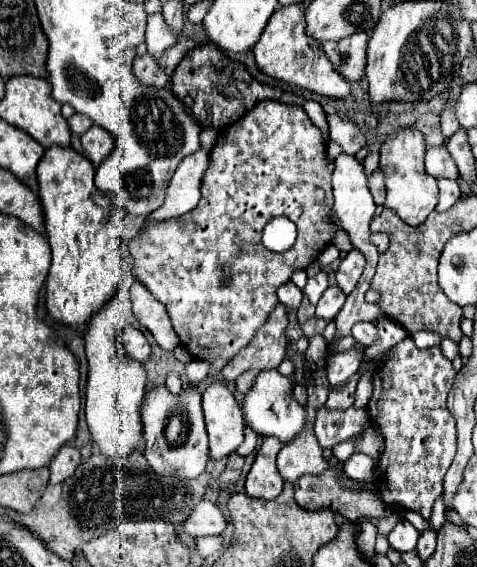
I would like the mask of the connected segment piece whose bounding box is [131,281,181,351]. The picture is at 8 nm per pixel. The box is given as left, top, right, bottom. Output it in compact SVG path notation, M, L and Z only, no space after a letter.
M139 281L131 285L131 303L133 303L133 313L137 321L155 337L161 349L173 351L181 343L163 303L151 297L151 293Z

